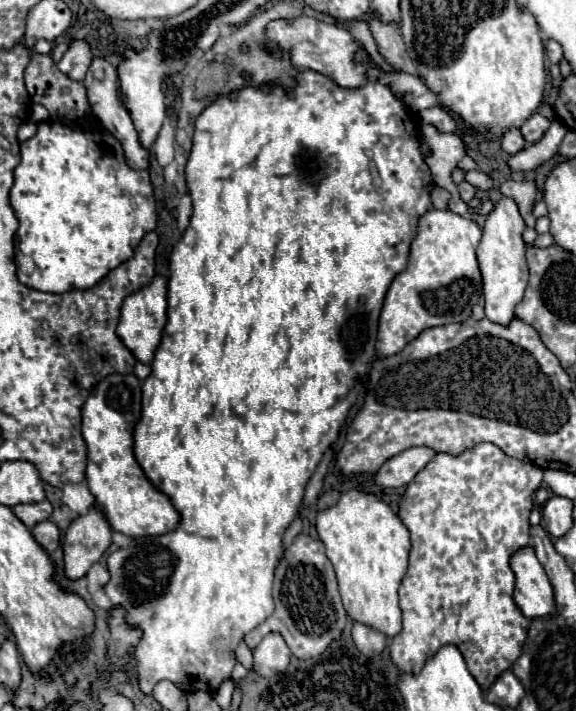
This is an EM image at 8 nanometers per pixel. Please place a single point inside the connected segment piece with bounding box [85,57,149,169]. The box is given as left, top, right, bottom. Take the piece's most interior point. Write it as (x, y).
(101, 81)

